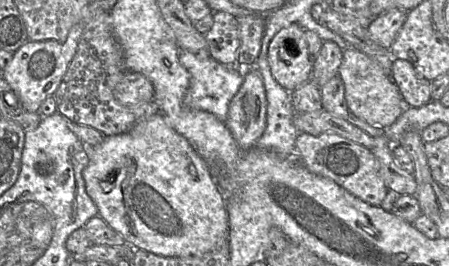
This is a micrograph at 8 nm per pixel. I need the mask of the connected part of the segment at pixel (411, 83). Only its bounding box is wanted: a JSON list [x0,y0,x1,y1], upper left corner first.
[391,60,432,107]

